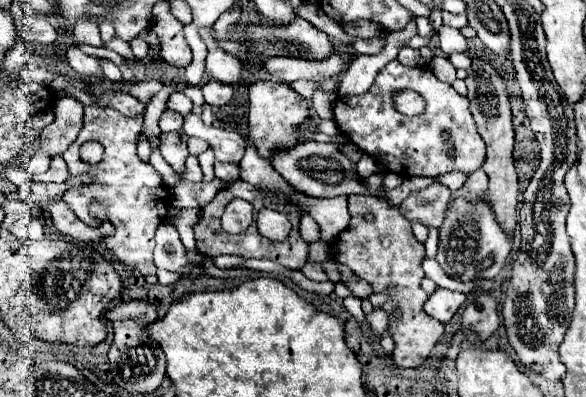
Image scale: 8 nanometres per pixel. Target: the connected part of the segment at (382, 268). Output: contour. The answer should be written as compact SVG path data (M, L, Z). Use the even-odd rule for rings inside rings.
M352 194L348 198L348 210L352 220L348 228L336 236L336 244L332 246L332 258L346 264L358 278L370 282L374 292L388 290L390 300L382 308L388 314L392 314L394 308L400 308L402 312L402 318L390 328L396 344L392 358L402 368L420 366L444 334L442 322L430 318L422 308L428 298L428 294L420 288L420 280L424 278L424 244L414 238L410 222L402 216L400 208L388 204L388 200L384 198ZM366 214L370 214L374 220L368 222Z

